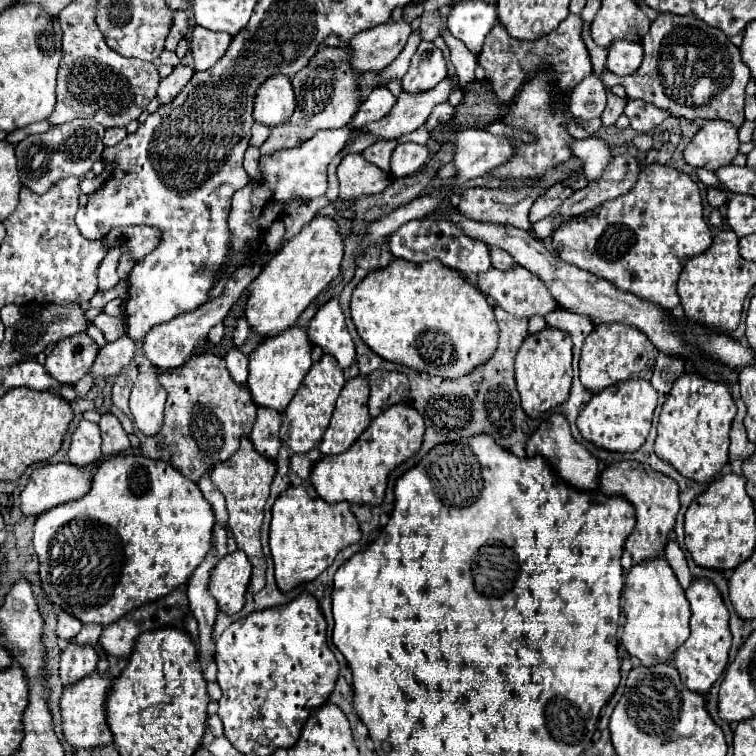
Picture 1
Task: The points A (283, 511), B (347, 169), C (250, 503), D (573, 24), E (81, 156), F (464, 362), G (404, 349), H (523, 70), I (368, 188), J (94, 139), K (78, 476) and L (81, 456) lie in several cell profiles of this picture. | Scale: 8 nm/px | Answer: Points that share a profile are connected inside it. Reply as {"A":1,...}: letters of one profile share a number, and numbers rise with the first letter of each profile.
{"A":1,"B":2,"C":3,"D":4,"E":5,"F":6,"G":6,"H":4,"I":2,"J":5,"K":7,"L":8}

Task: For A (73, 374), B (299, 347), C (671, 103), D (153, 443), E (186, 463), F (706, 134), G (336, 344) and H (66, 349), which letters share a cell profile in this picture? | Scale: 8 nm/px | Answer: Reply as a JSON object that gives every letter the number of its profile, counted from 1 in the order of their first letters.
{"A":1,"B":2,"C":3,"D":4,"E":4,"F":5,"G":6,"H":1}

